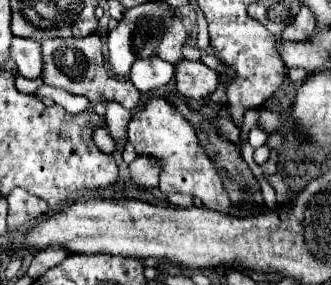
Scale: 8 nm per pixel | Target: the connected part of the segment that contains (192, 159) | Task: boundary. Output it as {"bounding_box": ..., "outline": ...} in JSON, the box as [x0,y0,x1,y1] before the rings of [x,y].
{"bounding_box":[128,98,230,212],"outline":[[[148,98],[142,104],[142,110],[138,116],[130,120],[128,126],[128,140],[132,142],[134,150],[138,156],[152,156],[160,160],[162,170],[160,170],[160,192],[170,194],[170,192],[182,192],[182,194],[192,194],[198,196],[206,208],[216,210],[216,212],[230,212],[230,198],[226,196],[222,178],[212,164],[210,156],[202,148],[196,128],[176,110],[176,106],[168,104],[164,98]]]}

